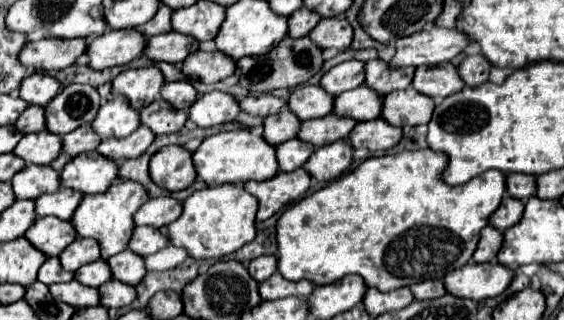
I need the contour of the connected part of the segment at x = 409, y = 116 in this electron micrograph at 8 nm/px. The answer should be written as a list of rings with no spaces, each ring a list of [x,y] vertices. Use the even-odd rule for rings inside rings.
[[[409,86],[407,90],[397,90],[383,96],[381,118],[399,128],[419,126],[419,124],[429,124],[433,110],[435,102],[419,94],[413,86]]]

